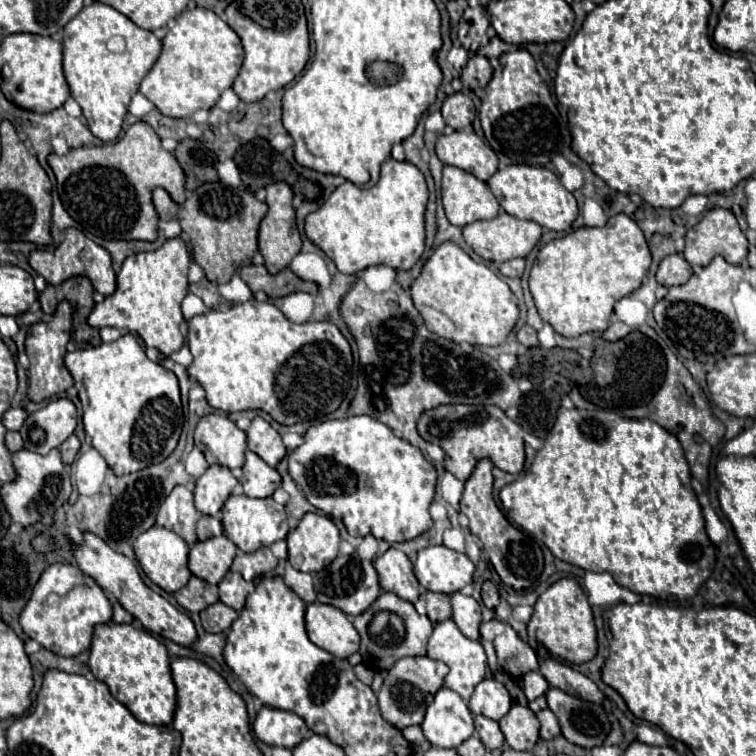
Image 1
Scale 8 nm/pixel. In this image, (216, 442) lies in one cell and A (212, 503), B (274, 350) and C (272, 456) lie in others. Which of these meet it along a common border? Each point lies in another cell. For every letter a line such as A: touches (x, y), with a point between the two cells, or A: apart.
A: touches (223, 466)
B: touches (224, 412)
C: touches (246, 440)

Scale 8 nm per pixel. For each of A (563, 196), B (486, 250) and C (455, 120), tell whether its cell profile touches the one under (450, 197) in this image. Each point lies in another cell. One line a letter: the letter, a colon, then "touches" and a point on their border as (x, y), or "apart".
A: touches (494, 195)
B: touches (482, 219)
C: apart

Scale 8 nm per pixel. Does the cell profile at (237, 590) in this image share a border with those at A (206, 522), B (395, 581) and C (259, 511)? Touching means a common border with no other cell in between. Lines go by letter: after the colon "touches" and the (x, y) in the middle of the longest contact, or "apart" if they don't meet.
A: apart
B: apart
C: apart

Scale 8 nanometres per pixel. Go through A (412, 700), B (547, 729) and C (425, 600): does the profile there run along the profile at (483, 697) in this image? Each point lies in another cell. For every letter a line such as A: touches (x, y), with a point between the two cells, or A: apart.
A: apart
B: apart
C: apart

